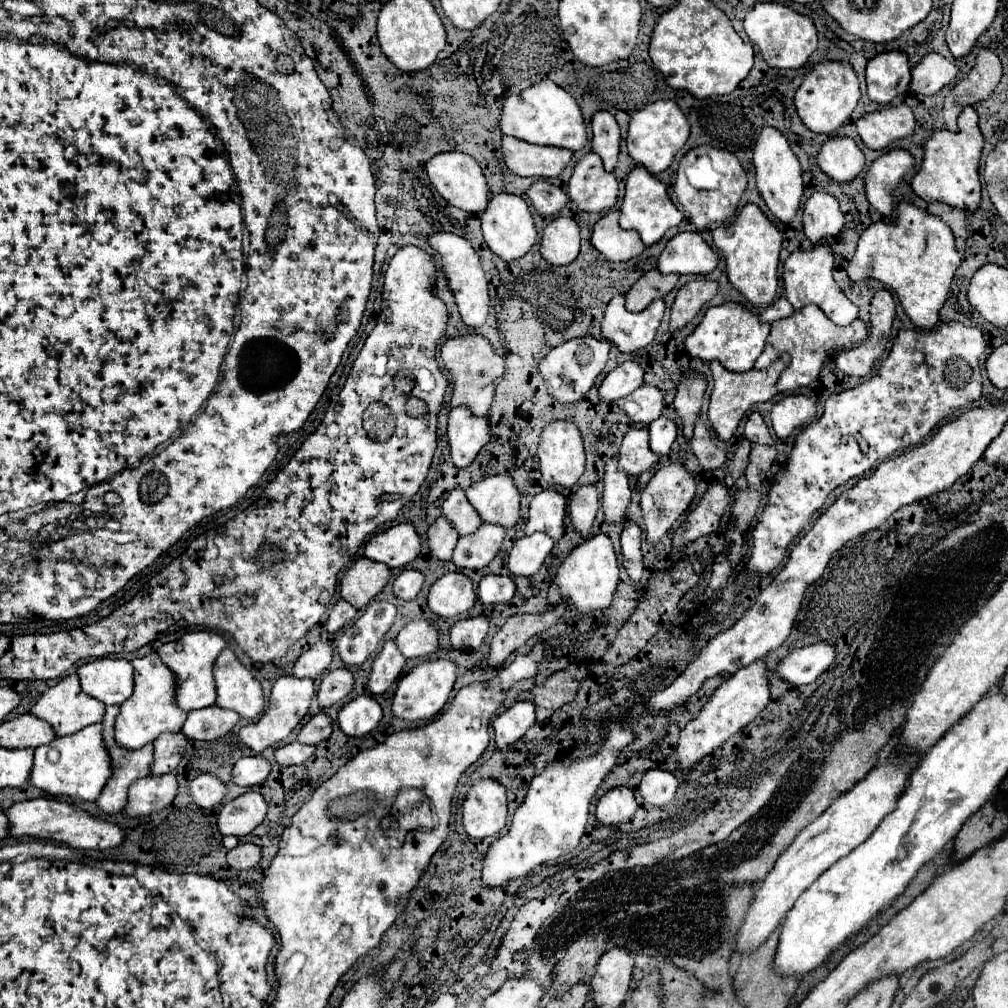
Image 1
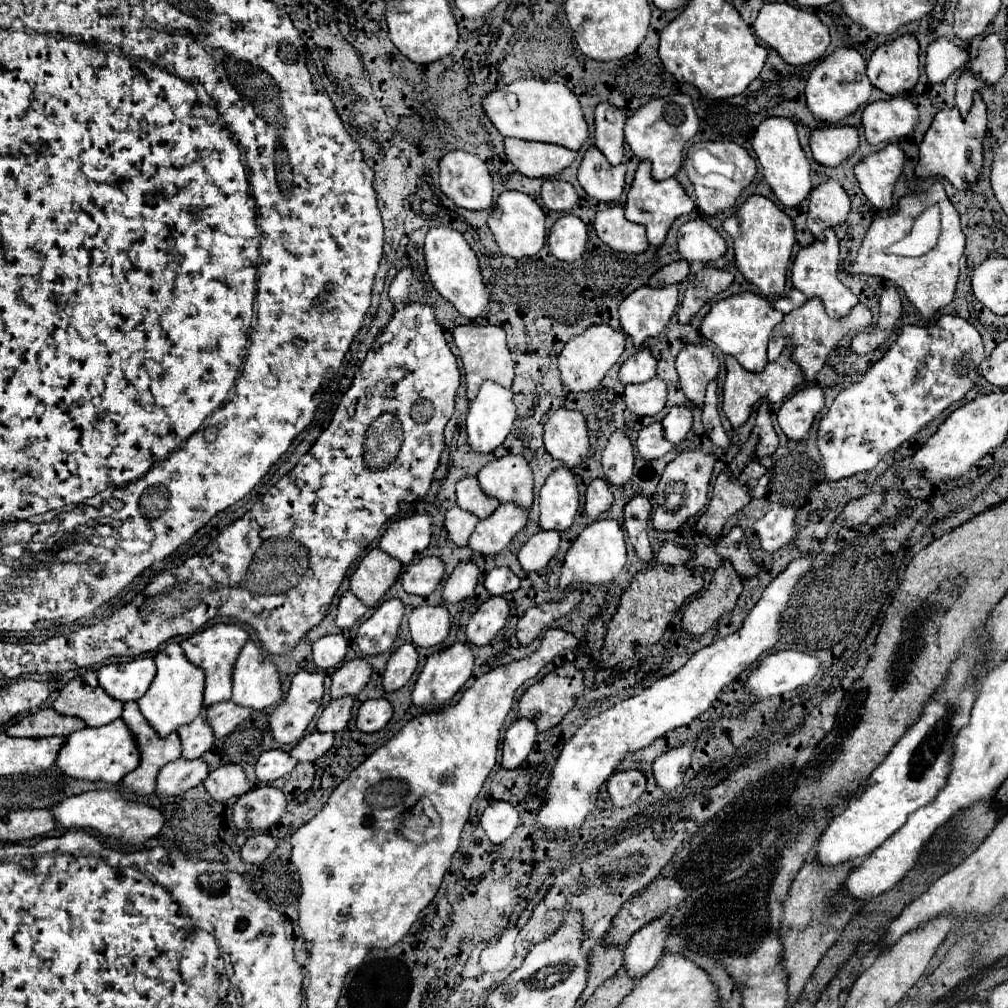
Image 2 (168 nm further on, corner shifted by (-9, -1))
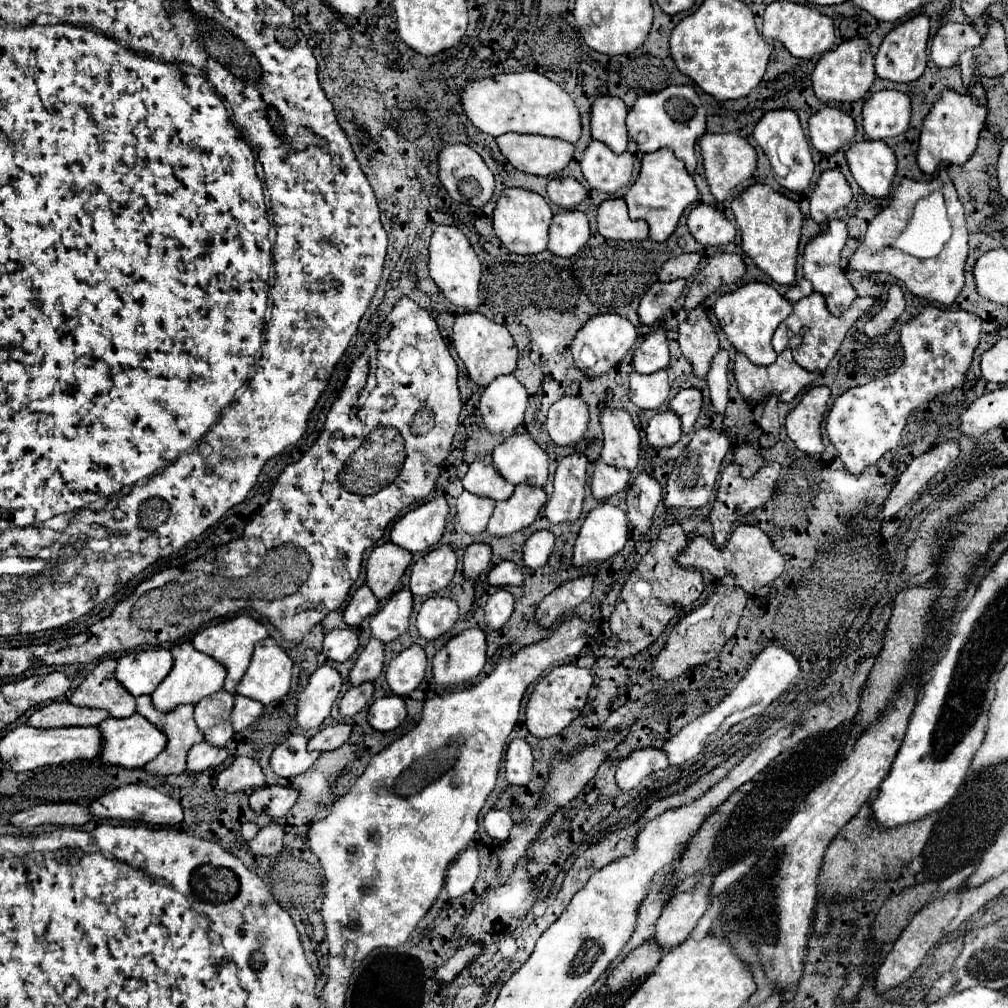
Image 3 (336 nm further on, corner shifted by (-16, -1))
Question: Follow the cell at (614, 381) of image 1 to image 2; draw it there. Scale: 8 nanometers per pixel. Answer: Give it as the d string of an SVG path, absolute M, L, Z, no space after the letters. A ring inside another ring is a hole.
M643 347L621 365L619 381L621 381L621 385L645 383L655 377L655 367L657 367L655 357L651 355L651 351L647 347Z

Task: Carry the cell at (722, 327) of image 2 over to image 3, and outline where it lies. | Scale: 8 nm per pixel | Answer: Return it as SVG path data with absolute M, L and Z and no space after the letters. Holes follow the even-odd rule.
M754 281L738 287L728 295L720 295L714 305L714 313L728 341L754 365L772 365L772 361L776 361L776 351L772 349L770 341L778 323L782 323L792 313L792 305L772 285Z

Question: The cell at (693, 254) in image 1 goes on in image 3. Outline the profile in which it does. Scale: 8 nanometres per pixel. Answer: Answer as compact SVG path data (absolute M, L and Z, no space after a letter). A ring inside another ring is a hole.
M696 205L688 215L688 229L702 245L728 245L734 241L736 229L726 215L712 205Z

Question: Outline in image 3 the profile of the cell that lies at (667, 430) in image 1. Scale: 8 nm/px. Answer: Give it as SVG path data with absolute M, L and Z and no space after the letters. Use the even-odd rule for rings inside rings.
M696 387L680 389L672 399L670 399L670 409L676 411L682 419L682 431L688 433L698 419L700 407L702 407L702 393Z

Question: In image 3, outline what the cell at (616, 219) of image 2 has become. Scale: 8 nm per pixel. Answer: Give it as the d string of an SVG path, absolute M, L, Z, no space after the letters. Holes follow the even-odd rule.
M614 197L598 205L598 233L608 239L644 241L648 239L648 225L644 221L632 221L624 199Z

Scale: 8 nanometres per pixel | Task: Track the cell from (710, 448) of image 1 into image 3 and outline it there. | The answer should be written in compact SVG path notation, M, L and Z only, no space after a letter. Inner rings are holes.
M720 349L718 355L714 355L706 381L710 387L714 409L718 413L724 413L726 403L728 403L728 351L726 349Z

